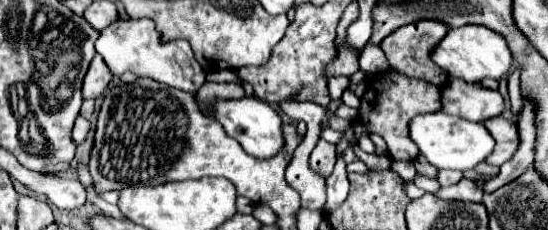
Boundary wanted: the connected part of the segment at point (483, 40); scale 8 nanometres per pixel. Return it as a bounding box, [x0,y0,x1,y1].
[431,25,513,83]

